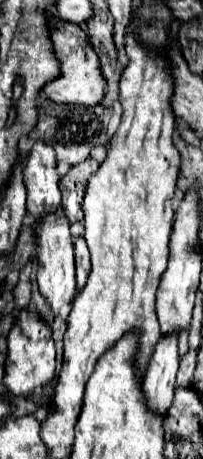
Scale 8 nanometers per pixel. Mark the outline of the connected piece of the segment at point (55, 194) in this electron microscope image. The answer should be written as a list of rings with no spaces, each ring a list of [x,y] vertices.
[[[37,140],[27,156],[25,168],[25,188],[27,188],[27,212],[35,218],[45,216],[59,208],[59,176],[55,172],[55,152],[49,144]]]

